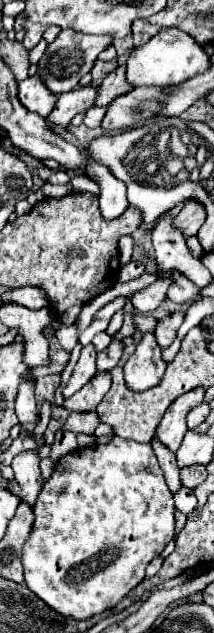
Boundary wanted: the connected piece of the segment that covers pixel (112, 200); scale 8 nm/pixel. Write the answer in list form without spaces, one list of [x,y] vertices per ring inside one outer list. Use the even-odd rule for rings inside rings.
[[[91,162],[91,174],[99,174],[99,210],[101,216],[105,220],[115,220],[119,218],[119,214],[123,214],[123,210],[129,208],[125,190],[121,182],[115,182],[115,178],[111,178],[111,174],[107,174],[107,170],[99,170],[99,166],[95,166],[95,162]]]

